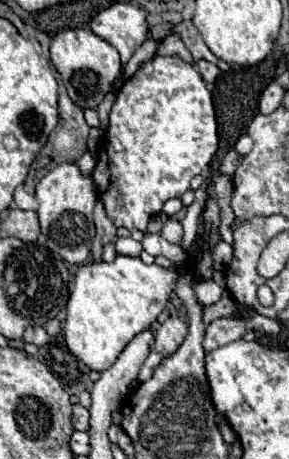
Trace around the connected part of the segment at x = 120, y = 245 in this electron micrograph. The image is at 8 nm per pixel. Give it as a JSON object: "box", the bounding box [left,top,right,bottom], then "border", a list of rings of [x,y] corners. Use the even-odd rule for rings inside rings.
{"box":[113,237,143,257],"border":[[[117,237],[113,241],[113,245],[115,245],[115,251],[119,255],[133,255],[133,257],[137,257],[143,251],[141,243],[135,241],[135,239],[131,239],[131,237]]]}

